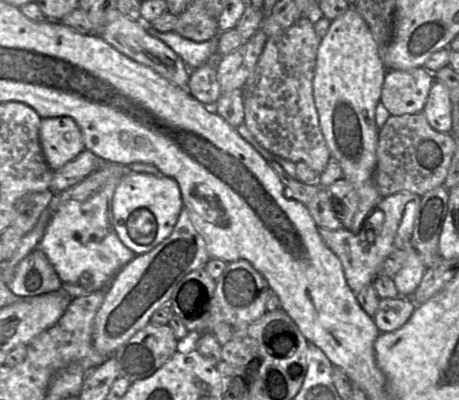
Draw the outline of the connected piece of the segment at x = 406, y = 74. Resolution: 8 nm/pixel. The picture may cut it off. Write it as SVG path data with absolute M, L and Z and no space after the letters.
M424 67L387 70L380 101L390 115L422 112L434 80Z

